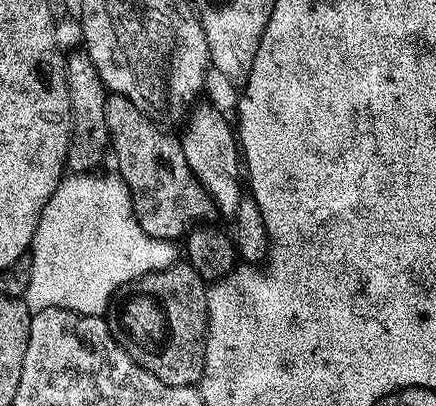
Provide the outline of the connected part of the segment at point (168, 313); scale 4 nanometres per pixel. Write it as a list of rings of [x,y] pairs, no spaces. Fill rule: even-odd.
[[[188,263],[138,277],[115,294],[105,320],[113,339],[145,371],[166,385],[194,386],[203,376],[208,286]]]

